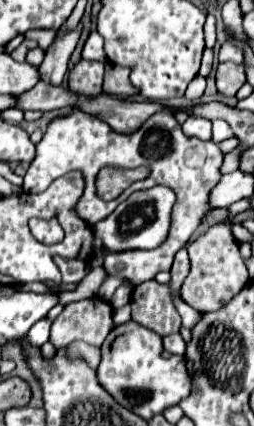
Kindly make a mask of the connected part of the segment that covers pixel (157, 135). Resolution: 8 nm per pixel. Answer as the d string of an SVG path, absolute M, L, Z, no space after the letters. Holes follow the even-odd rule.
M73 109L71 115L55 119L49 129L45 131L43 139L37 143L37 155L31 161L27 175L25 175L25 185L23 191L27 193L41 193L45 191L53 179L63 177L65 173L77 169L85 175L85 193L77 203L77 213L81 219L85 219L89 225L95 225L97 221L109 217L119 201L123 197L129 197L135 191L141 189L151 189L155 185L165 185L171 187L177 195L177 203L173 207L173 221L171 221L171 231L167 241L151 251L127 251L127 253L105 253L105 271L107 277L99 287L97 297L103 301L111 301L113 293L117 287L123 285L123 281L135 285L141 285L143 281L155 279L159 271L169 271L173 265L173 257L179 249L183 249L197 229L197 225L203 221L207 213L207 201L209 201L209 191L219 183L219 167L223 163L223 153L221 149L211 143L211 141L201 141L197 137L187 137L181 131L181 125L175 121L175 115L169 109L161 109L159 113L151 115L143 127L135 133L115 133L105 121L91 117L79 109ZM103 165L115 165L115 167L125 167L125 169L135 169L141 165L151 167L151 175L143 181L133 183L127 187L117 199L113 201L103 201L97 197L95 189L95 177Z

